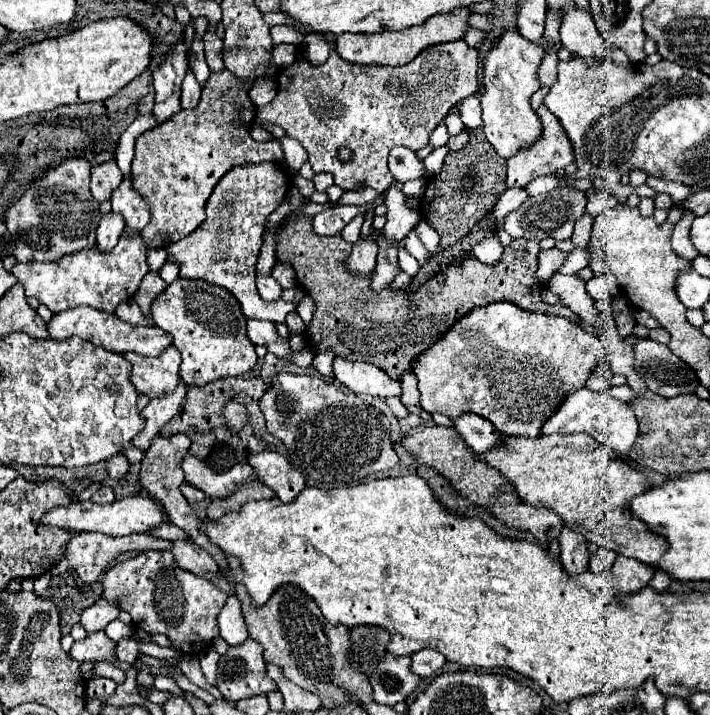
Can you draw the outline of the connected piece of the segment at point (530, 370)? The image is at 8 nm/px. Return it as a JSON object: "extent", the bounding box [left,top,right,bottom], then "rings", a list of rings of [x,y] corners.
{"extent":[410,301,606,435],"rings":[[[500,301],[486,307],[476,307],[460,317],[432,347],[424,349],[414,361],[410,361],[412,373],[418,377],[420,407],[428,413],[442,413],[458,417],[462,413],[476,413],[488,421],[502,435],[540,435],[542,423],[558,409],[562,397],[568,391],[582,389],[590,377],[596,361],[606,351],[598,337],[584,331],[576,323],[570,323],[558,315],[546,315],[520,309],[514,303]]]}

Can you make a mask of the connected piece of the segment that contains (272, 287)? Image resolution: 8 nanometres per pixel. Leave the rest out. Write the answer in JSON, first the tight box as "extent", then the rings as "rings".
{"extent":[256,275,282,299],"rings":[[[256,275],[256,287],[258,287],[258,293],[262,295],[262,299],[280,299],[282,287],[270,275]]]}

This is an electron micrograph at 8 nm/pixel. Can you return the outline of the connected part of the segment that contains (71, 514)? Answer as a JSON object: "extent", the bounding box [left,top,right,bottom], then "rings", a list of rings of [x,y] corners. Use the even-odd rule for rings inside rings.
{"extent":[40,495,164,537],"rings":[[[142,495],[126,497],[120,501],[114,501],[110,505],[96,505],[92,501],[72,501],[68,505],[58,505],[46,511],[40,519],[40,525],[46,527],[60,527],[60,529],[70,529],[70,531],[96,531],[112,537],[122,537],[122,535],[132,535],[132,533],[148,533],[152,527],[164,523],[164,513],[158,511],[154,505],[154,499],[142,499]]]}

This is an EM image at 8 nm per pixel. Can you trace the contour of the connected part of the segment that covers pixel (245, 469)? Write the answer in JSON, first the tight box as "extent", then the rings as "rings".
{"extent":[180,451,258,497],"rings":[[[190,451],[184,455],[180,467],[184,471],[184,481],[204,491],[208,497],[232,495],[242,483],[250,479],[258,479],[254,473],[250,473],[250,465],[234,465],[226,473],[214,473],[200,459],[196,459]]]}

